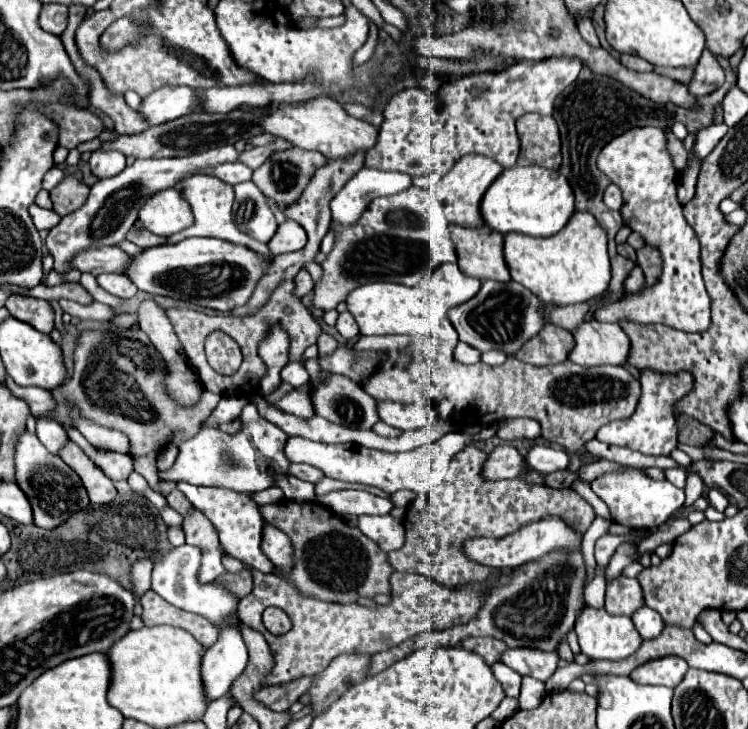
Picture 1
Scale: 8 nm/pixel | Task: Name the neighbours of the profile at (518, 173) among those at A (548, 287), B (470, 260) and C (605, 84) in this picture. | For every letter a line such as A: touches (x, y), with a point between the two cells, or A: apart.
A: touches (541, 236)
B: touches (494, 229)
C: touches (570, 186)

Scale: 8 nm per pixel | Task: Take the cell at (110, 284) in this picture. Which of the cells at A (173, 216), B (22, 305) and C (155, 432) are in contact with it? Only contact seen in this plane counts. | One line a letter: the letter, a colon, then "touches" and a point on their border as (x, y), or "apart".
A: apart
B: apart
C: apart

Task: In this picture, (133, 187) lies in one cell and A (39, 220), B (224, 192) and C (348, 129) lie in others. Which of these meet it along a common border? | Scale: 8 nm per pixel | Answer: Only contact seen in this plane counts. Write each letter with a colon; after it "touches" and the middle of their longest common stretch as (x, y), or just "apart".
A: touches (56, 225)
B: touches (184, 178)
C: touches (287, 139)

